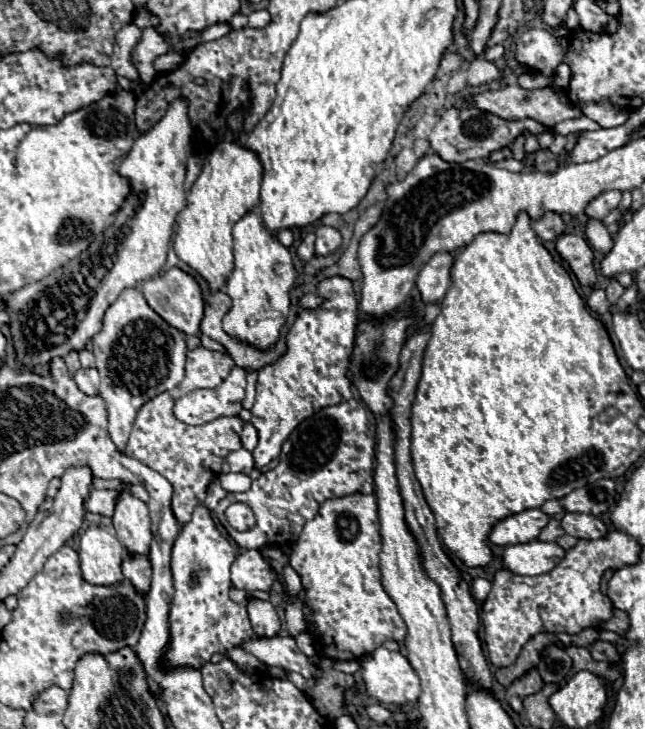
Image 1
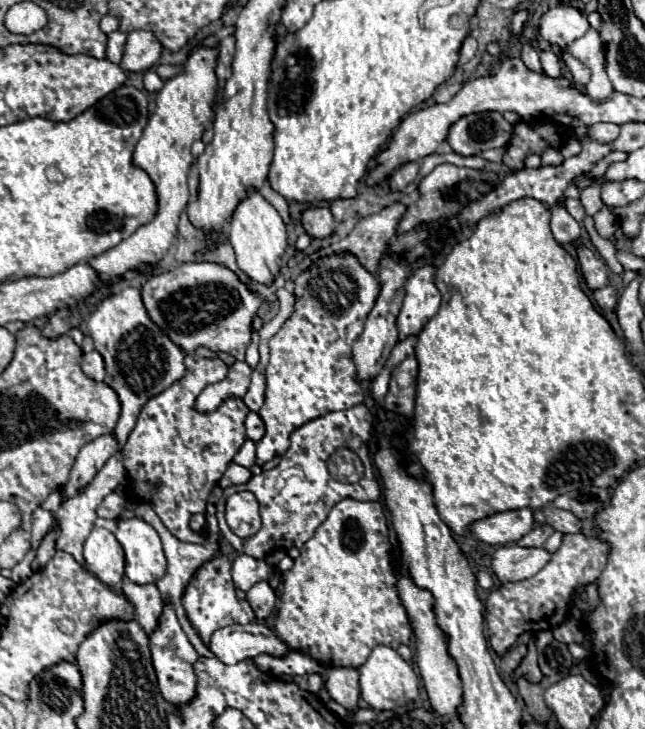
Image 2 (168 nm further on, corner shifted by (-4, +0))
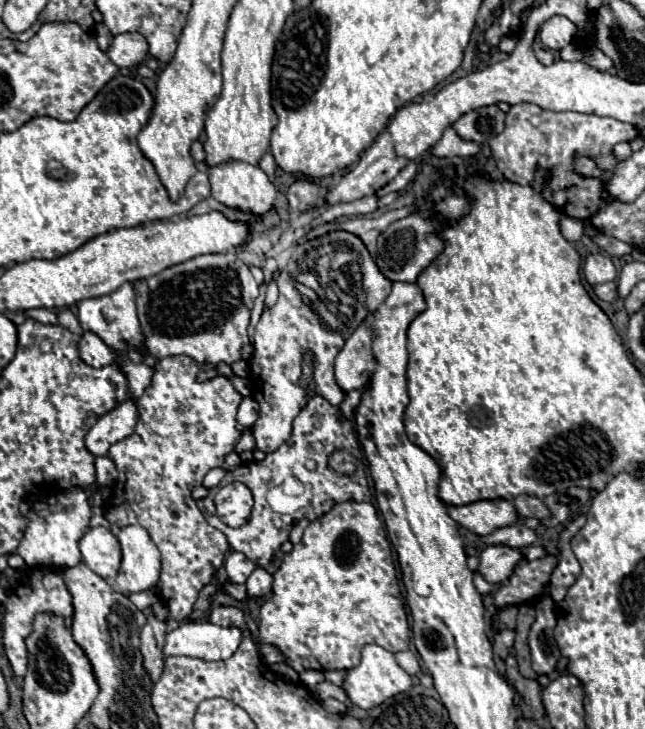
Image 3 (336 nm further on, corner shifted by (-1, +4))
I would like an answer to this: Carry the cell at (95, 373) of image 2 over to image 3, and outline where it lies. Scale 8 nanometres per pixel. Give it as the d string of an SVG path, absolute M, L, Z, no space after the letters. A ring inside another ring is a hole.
M83 333L79 341L79 355L87 365L95 369L107 367L115 361L115 353L95 333Z

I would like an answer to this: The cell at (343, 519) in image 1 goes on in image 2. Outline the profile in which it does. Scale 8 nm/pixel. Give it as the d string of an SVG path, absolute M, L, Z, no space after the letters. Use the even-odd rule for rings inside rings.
M344 499L336 503L326 521L302 545L294 567L282 573L284 591L274 617L274 635L292 651L310 655L324 667L360 667L376 645L398 649L412 639L408 613L398 597L398 577L392 565L392 547L384 509L378 501Z

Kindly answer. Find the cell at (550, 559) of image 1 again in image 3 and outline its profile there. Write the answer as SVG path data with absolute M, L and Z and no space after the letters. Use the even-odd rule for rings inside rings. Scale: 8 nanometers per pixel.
M489 545L479 557L479 571L489 583L503 583L513 575L517 563L521 563L523 553L507 545Z

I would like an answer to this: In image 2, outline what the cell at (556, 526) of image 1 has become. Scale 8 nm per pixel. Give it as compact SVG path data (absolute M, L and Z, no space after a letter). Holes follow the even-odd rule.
M536 525L530 533L526 533L516 545L520 545L520 547L542 547L544 545L544 541L550 537L554 533L554 529L550 527L550 525Z

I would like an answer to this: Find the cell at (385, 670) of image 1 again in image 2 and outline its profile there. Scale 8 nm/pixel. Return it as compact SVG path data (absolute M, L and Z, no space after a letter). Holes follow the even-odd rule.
M378 645L372 649L368 661L358 669L360 671L360 697L370 705L374 711L394 709L398 705L410 703L418 697L420 681L410 663L406 663L394 649L386 645Z

